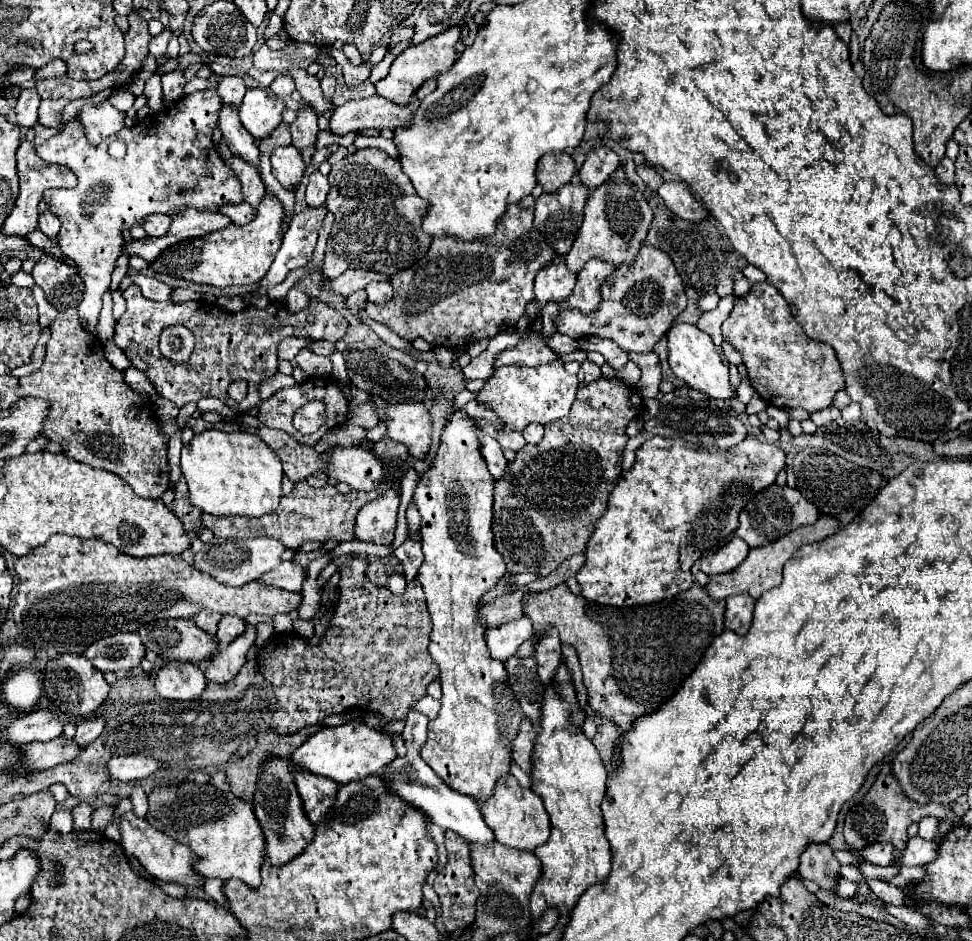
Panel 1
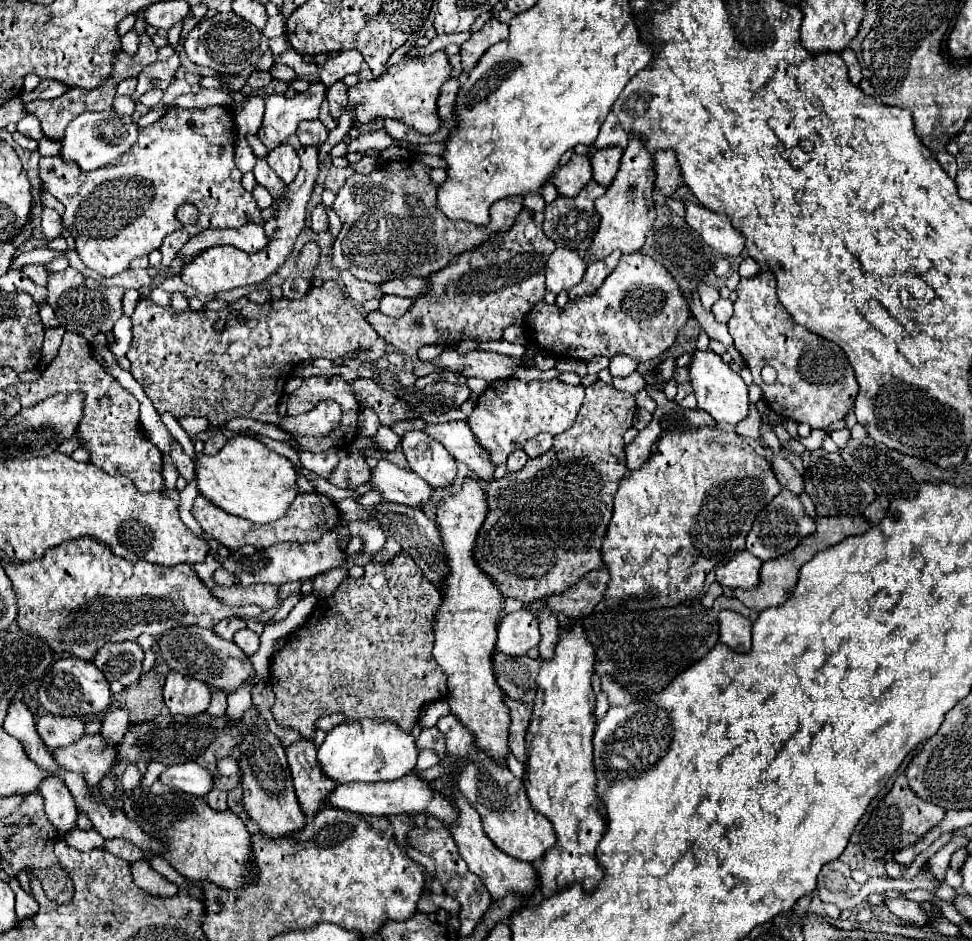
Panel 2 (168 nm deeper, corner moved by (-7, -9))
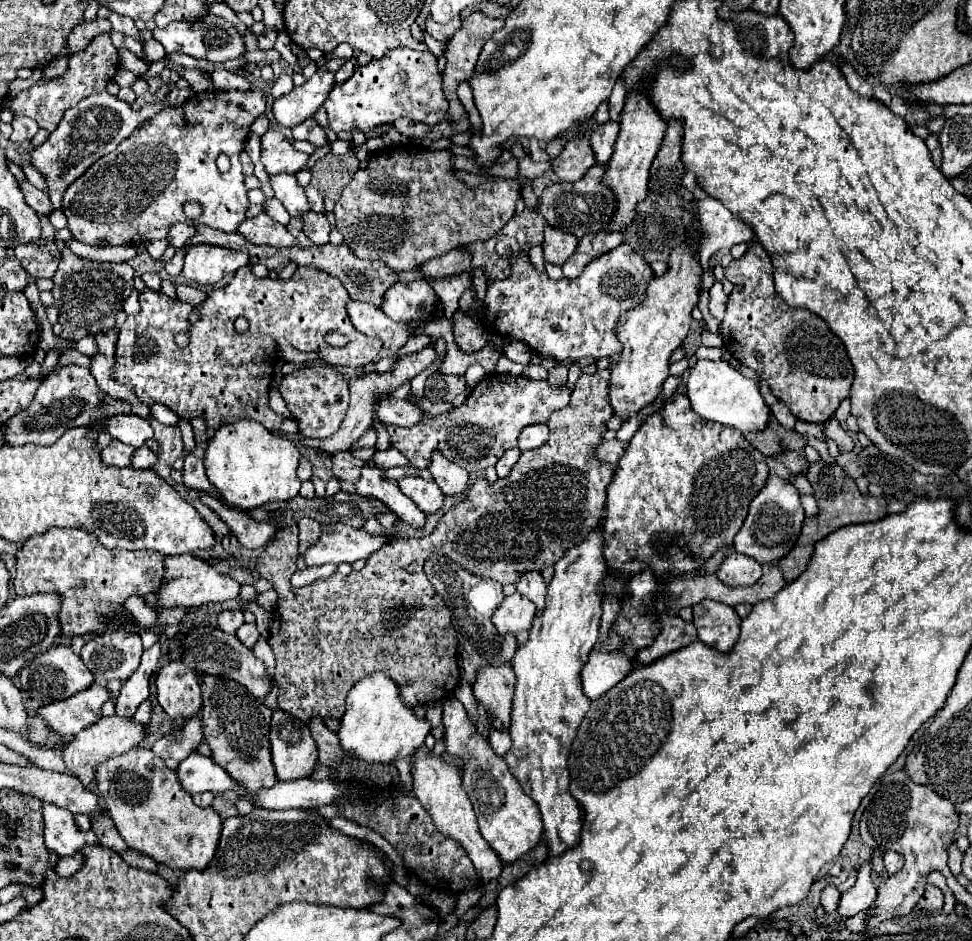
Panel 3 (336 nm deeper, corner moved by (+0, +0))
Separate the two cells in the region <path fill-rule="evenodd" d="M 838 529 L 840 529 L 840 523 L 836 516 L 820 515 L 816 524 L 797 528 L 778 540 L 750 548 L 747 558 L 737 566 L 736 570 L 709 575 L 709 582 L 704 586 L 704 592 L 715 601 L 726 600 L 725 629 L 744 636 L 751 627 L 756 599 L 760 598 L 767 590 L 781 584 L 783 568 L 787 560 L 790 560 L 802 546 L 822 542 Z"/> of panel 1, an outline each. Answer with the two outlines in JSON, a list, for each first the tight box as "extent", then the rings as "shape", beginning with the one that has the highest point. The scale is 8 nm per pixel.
[{"extent":[704,515,840,601],"shape":[[[820,515],[816,524],[797,528],[778,540],[763,546],[750,548],[747,558],[737,566],[736,570],[709,575],[709,582],[704,586],[704,592],[715,601],[726,600],[731,596],[742,594],[742,592],[746,592],[754,599],[758,599],[767,590],[776,588],[776,586],[781,584],[783,581],[784,564],[793,557],[797,550],[806,544],[822,542],[831,534],[837,532],[838,529],[840,529],[840,523],[837,521],[836,516]]]},{"extent":[725,592,756,636],"shape":[[[742,592],[726,599],[725,609],[725,629],[729,629],[735,634],[744,636],[751,623],[754,615],[756,599],[751,595]]]}]

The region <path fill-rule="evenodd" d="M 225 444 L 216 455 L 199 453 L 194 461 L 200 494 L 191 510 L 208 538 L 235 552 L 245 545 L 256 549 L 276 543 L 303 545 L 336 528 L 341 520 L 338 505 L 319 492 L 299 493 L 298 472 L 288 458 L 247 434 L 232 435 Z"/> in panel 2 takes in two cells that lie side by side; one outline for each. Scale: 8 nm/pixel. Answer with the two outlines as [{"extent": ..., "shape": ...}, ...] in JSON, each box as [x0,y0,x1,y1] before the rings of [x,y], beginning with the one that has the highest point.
[{"extent":[194,434,299,525],"shape":[[[247,434],[232,435],[225,444],[216,455],[199,453],[194,461],[201,496],[232,516],[259,525],[284,517],[299,492],[298,472],[291,461]]]},{"extent":[191,492,341,552],"shape":[[[298,492],[298,496],[290,504],[284,517],[273,521],[273,523],[263,525],[232,516],[231,513],[225,512],[224,509],[216,508],[216,505],[201,496],[201,494],[194,499],[191,510],[196,521],[200,523],[200,527],[204,529],[206,536],[215,539],[219,544],[227,547],[230,552],[238,551],[245,545],[254,546],[256,549],[268,549],[268,547],[276,543],[303,545],[306,542],[318,541],[323,533],[336,528],[336,524],[341,520],[338,505],[333,502],[331,497],[321,495],[319,492],[311,494]]]}]

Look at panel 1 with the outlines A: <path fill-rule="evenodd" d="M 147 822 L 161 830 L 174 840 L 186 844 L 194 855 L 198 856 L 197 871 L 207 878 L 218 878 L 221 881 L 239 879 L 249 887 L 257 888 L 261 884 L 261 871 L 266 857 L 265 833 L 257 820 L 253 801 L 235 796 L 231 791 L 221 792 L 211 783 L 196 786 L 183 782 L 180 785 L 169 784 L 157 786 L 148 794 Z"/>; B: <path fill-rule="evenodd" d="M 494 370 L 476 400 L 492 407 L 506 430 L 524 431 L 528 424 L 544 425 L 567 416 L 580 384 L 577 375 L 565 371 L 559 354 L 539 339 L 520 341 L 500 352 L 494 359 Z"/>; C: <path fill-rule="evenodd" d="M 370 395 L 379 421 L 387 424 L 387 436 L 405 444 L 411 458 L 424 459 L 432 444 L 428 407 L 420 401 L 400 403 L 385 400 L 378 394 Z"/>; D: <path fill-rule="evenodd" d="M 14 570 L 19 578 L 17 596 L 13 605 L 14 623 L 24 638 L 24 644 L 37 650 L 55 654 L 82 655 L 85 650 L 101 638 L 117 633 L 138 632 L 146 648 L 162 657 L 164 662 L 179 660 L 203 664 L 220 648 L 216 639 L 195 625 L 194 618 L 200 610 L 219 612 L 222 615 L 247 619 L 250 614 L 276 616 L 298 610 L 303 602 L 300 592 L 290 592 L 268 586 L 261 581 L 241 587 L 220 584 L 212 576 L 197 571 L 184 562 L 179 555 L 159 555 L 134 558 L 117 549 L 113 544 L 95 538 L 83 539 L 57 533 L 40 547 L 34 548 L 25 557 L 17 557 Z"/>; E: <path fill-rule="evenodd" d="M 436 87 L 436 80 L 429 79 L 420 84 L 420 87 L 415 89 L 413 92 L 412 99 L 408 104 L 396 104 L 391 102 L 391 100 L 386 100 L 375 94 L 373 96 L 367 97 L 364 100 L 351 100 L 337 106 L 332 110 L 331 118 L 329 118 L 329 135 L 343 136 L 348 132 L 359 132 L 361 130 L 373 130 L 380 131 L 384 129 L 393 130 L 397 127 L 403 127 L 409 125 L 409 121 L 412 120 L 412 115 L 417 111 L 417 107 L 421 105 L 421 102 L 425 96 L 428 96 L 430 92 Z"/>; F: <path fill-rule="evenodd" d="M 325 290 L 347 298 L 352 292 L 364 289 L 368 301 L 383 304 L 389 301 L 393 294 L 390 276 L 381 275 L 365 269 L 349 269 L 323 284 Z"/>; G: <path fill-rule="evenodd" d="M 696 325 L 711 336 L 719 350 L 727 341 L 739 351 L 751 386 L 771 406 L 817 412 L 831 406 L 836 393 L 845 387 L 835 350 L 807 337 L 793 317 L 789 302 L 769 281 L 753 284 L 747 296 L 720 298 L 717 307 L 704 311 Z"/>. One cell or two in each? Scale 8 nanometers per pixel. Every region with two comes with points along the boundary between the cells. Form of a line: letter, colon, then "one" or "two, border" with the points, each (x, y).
A: one
B: two, border (558, 362), (543, 363), (534, 367), (510, 364), (494, 368)
C: one
D: two, border (191, 619), (159, 618), (142, 624), (137, 629), (138, 631)
E: one
F: two, border (389, 281), (374, 280), (369, 282), (364, 289)
G: two, border (738, 297), (734, 301), (731, 311), (721, 324), (721, 335), (724, 340)

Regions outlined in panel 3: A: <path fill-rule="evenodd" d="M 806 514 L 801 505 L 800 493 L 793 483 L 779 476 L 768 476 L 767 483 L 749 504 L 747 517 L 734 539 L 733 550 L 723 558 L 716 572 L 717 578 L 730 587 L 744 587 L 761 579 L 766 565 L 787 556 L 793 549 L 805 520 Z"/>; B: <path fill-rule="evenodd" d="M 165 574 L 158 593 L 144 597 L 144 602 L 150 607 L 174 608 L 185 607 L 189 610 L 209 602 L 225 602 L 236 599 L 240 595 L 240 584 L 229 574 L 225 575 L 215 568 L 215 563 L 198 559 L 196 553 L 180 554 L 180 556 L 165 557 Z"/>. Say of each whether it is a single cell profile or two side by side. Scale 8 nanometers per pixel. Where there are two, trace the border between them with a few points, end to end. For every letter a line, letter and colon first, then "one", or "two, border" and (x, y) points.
A: two, border (733, 550), (749, 555), (764, 566)
B: one

